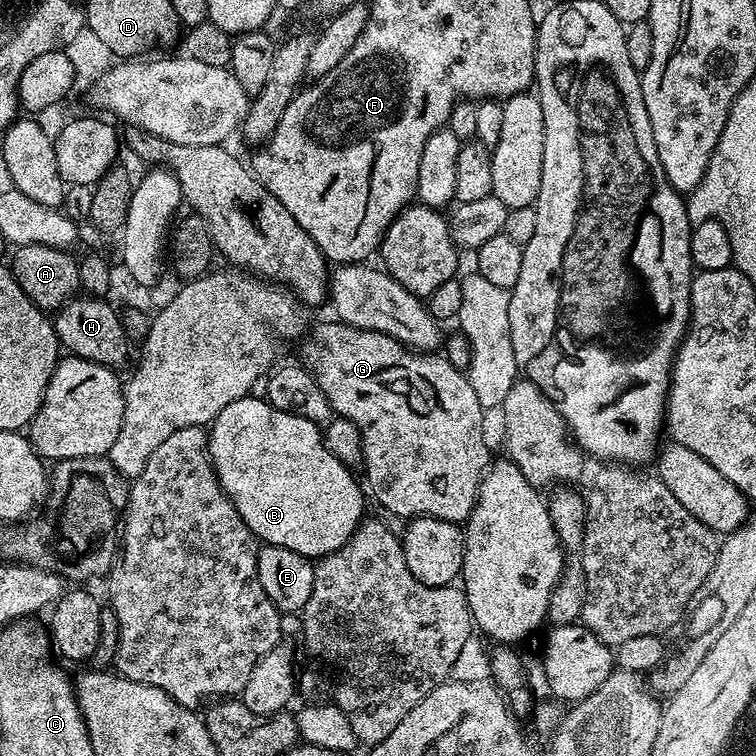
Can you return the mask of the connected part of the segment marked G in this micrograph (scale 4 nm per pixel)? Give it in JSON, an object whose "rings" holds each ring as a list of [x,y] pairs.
{"rings":[[[335,323],[320,324],[303,337],[302,364],[326,394],[333,413],[358,426],[364,451],[362,472],[368,475],[366,488],[371,499],[373,496],[392,516],[433,516],[452,524],[467,521],[490,467],[488,444],[484,441],[486,410],[478,402],[467,375],[453,366],[447,355],[421,354],[381,332]]]}

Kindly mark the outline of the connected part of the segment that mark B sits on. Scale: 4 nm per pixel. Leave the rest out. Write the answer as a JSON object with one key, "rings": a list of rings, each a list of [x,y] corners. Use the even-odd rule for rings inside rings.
{"rings":[[[249,394],[230,402],[230,406],[226,406],[226,410],[219,412],[207,429],[207,434],[208,457],[212,460],[212,468],[216,472],[218,482],[225,494],[230,498],[230,502],[238,510],[242,522],[246,522],[246,526],[250,526],[250,530],[256,536],[257,541],[263,542],[265,545],[282,546],[286,550],[294,550],[294,554],[302,554],[309,558],[329,556],[334,550],[341,548],[356,533],[356,527],[365,519],[365,489],[362,487],[361,481],[360,484],[356,481],[357,473],[338,458],[334,458],[334,454],[330,454],[330,450],[324,444],[324,433],[321,425],[310,422],[298,414],[278,410],[273,404],[268,403],[267,399],[259,400]]]}

